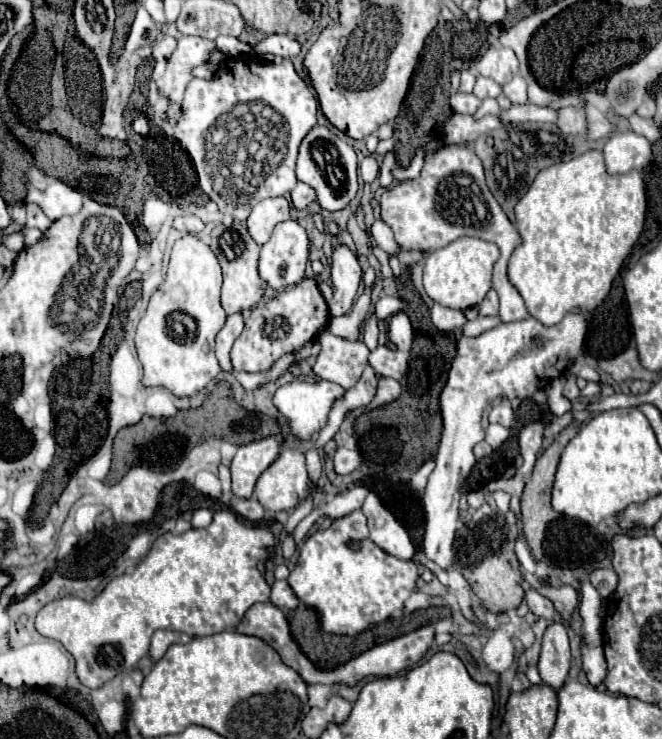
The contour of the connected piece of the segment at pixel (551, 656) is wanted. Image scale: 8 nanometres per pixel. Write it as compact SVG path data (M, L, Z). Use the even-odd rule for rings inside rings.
M553 621L543 633L541 657L537 665L541 679L553 689L559 689L565 683L565 677L569 673L569 655L569 637L565 633L565 627L563 623Z

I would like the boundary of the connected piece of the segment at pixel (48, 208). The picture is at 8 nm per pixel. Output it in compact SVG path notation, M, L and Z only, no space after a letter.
M49 179L47 189L43 189L43 191L29 189L27 201L39 205L43 209L43 213L51 221L57 221L57 219L61 219L65 215L75 215L81 209L81 205L83 205L83 193L71 189L63 181Z

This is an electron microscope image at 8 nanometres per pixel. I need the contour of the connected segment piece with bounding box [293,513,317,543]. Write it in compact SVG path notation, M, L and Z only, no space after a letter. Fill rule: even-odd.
M311 513L309 517L305 517L301 523L299 523L299 527L295 529L295 533L293 533L293 537L295 537L295 541L299 543L307 533L309 533L309 529L311 529L311 525L317 521L317 515L315 513Z

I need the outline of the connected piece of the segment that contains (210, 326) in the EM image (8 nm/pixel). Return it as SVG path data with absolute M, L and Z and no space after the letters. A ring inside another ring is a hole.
M195 235L175 241L167 277L149 301L137 325L135 347L143 363L145 387L165 387L175 397L191 397L205 389L221 373L215 357L215 335L227 319L221 303L221 269L215 253Z

